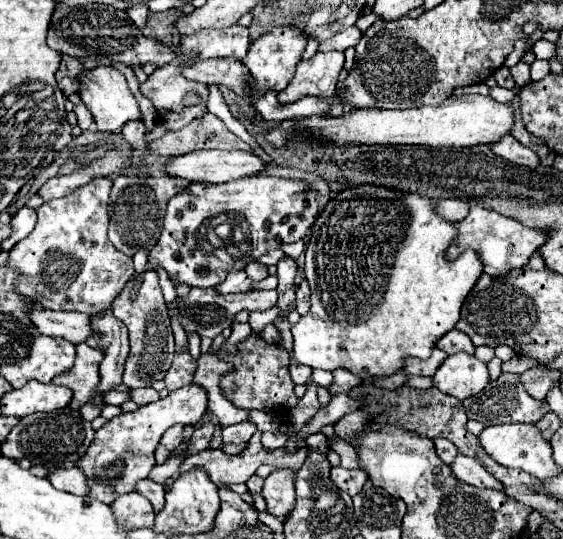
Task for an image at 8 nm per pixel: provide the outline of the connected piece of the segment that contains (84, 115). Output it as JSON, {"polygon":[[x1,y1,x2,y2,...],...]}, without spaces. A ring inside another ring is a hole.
{"polygon":[[77,104,73,110,75,110,77,118,79,118,79,128,81,128,81,130,91,128,91,124,93,124,93,116,91,116,91,112,85,108,85,104]]}

